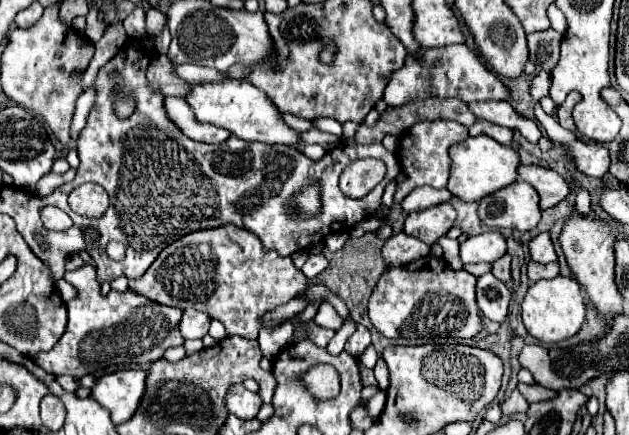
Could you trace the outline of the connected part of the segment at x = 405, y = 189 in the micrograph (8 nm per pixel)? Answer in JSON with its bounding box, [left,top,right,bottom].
[394,120,464,204]

